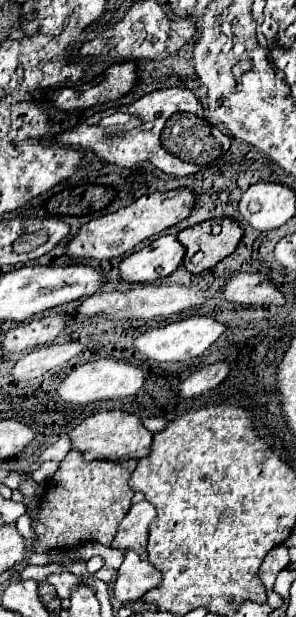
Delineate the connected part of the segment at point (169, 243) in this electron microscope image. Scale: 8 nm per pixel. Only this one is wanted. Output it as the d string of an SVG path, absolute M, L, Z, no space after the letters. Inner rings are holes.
M160 236L142 250L124 258L120 274L126 282L154 282L170 276L184 258L186 250L176 236Z

